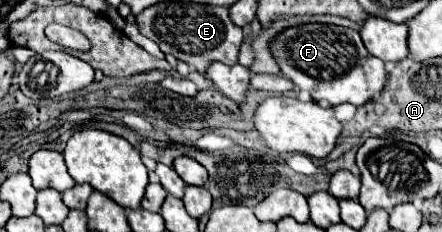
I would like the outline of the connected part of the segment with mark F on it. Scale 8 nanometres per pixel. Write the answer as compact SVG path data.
M321 23L287 27L271 39L269 49L283 77L291 79L297 89L309 91L313 101L329 107L341 103L353 103L359 107L385 87L387 73L383 61L369 55L359 33L349 27L329 27Z

